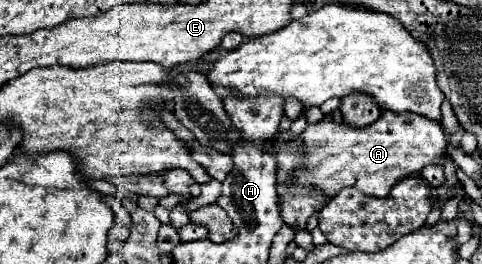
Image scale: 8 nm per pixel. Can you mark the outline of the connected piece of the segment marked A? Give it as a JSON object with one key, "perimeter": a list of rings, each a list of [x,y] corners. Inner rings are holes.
{"perimeter":[[[382,111],[380,119],[364,129],[334,123],[324,117],[300,133],[304,165],[294,169],[290,183],[308,185],[332,199],[344,187],[356,187],[370,197],[386,197],[390,189],[408,173],[438,163],[446,153],[446,139],[440,123],[420,117],[418,113]]]}

